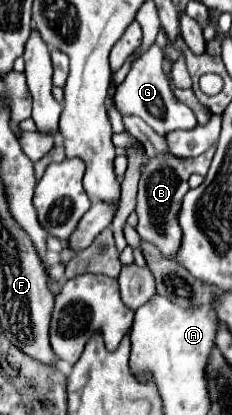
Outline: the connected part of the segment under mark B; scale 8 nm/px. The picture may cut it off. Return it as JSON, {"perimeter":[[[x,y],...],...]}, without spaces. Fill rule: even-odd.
{"perimeter":[[[212,145],[206,153],[202,153],[196,159],[176,159],[172,155],[158,155],[154,159],[146,161],[146,167],[142,169],[140,175],[140,185],[138,185],[138,235],[140,239],[150,239],[150,243],[156,243],[156,247],[170,259],[174,251],[178,251],[178,243],[182,241],[182,231],[178,227],[178,207],[182,205],[182,199],[186,195],[188,187],[188,177],[193,173],[205,176],[210,167],[212,158],[216,151],[216,145]]]}

